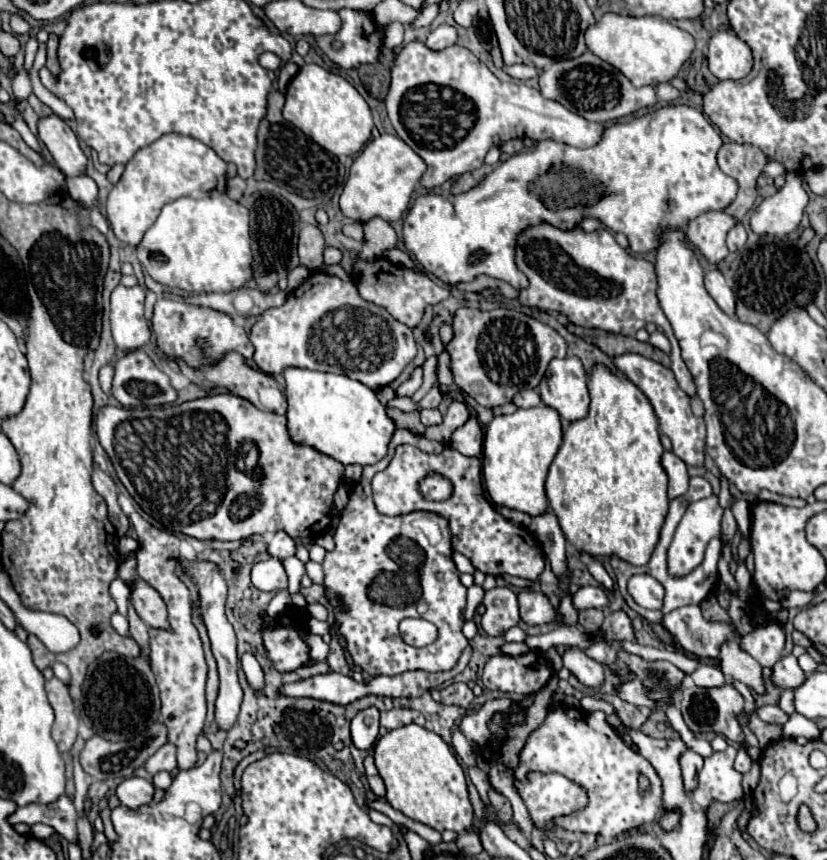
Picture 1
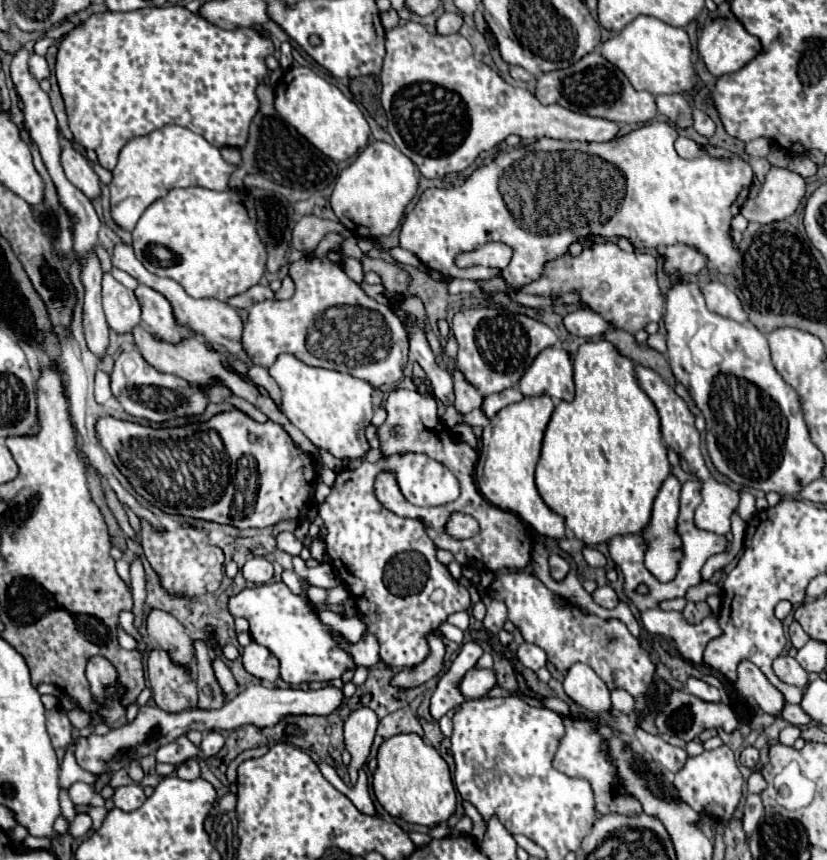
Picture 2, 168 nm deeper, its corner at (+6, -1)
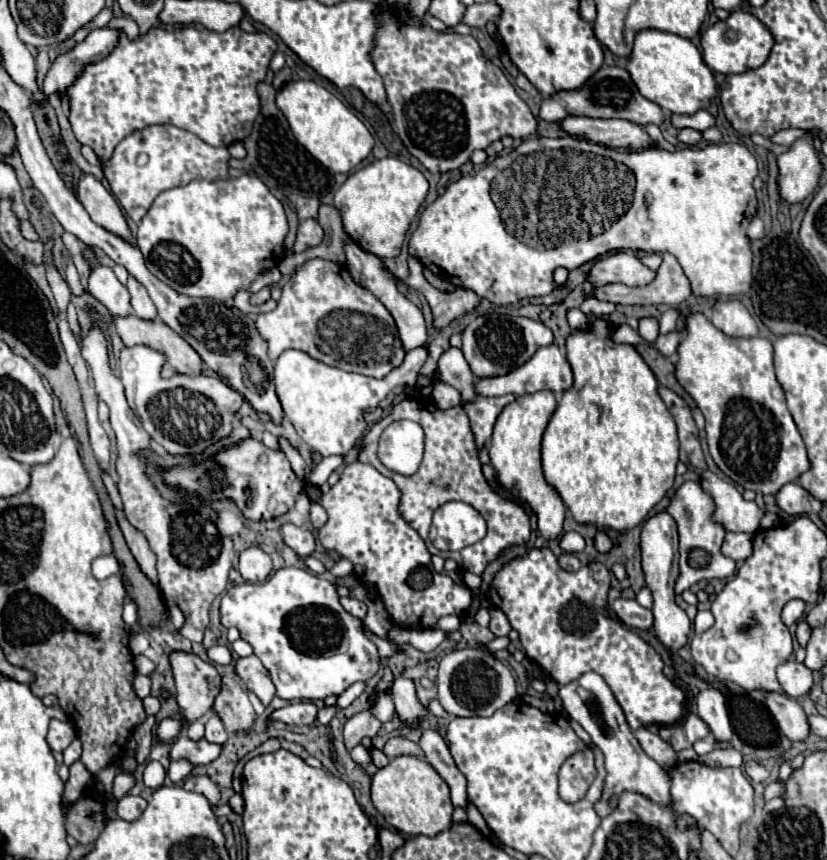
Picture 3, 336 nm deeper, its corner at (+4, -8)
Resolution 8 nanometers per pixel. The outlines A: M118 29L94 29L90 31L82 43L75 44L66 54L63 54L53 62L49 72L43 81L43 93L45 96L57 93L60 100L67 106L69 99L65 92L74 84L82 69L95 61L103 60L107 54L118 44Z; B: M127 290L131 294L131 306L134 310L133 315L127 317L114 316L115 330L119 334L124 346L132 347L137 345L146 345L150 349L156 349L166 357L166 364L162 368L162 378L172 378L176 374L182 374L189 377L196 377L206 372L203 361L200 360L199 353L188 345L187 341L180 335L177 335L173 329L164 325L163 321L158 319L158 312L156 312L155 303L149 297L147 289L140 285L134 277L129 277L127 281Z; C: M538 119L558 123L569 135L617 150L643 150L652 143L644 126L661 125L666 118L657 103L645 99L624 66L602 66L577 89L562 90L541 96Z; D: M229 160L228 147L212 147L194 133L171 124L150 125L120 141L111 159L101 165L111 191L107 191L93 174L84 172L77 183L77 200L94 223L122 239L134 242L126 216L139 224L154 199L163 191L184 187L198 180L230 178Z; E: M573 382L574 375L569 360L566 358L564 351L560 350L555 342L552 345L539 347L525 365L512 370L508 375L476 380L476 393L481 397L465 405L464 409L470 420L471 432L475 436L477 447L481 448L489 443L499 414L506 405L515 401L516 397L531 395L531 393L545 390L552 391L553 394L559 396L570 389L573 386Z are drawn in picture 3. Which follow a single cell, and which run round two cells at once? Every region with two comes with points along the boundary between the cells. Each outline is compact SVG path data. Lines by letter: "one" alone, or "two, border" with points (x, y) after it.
A: one
B: two, border (134, 313), (145, 320), (157, 319)
C: two, border (557, 122), (567, 115), (583, 115), (601, 118), (624, 118), (643, 126)
D: two, border (111, 191), (118, 204), (125, 216)
E: two, border (481, 397), (510, 393), (515, 398)

